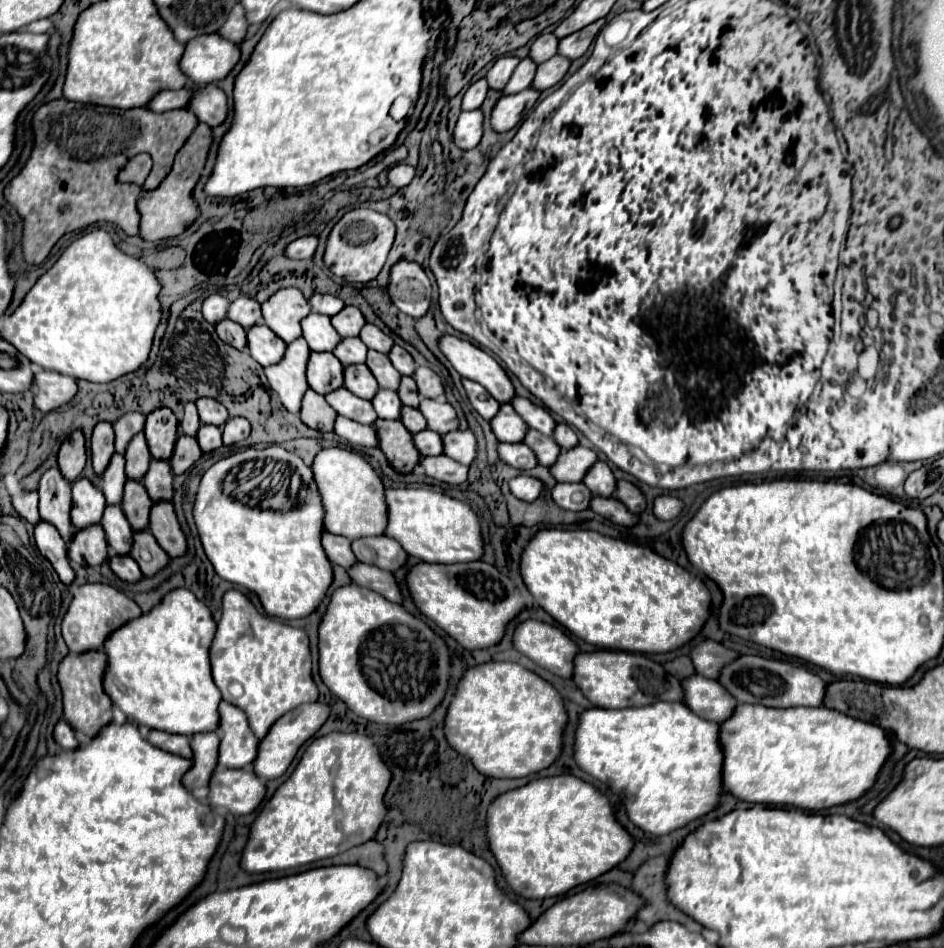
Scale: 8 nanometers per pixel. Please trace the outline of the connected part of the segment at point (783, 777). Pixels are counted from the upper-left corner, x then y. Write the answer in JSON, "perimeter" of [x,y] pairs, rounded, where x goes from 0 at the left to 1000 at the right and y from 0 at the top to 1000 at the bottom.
{"perimeter":[[[783,744],[772,758],[762,763],[762,784],[766,786],[764,826],[770,839],[791,847],[840,849],[846,853],[876,853],[914,839],[940,801],[942,775],[923,763],[901,758],[874,746],[817,748],[810,744]]]}

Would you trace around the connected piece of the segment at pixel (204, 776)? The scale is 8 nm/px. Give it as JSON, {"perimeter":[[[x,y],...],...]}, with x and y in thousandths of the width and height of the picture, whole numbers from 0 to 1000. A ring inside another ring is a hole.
{"perimeter":[[[228,771],[221,773],[209,773],[202,777],[202,811],[192,820],[192,826],[196,832],[211,843],[221,836],[221,824],[224,815],[230,807],[228,794],[232,788],[232,775]]]}

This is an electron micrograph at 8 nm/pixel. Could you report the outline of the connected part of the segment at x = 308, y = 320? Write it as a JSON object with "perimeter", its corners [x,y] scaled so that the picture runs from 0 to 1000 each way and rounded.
{"perimeter":[[[327,330],[319,339],[319,351],[321,351],[321,358],[325,360],[327,368],[332,368],[332,370],[351,370],[361,358],[355,351],[355,347],[351,347],[349,334],[338,332],[338,330]]]}

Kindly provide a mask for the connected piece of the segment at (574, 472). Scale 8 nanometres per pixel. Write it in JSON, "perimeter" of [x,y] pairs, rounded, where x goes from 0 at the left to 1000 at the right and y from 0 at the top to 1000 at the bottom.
{"perimeter":[[[607,472],[594,476],[590,486],[582,493],[584,503],[590,509],[611,509],[618,505],[618,499],[632,486],[632,478],[620,472]]]}

